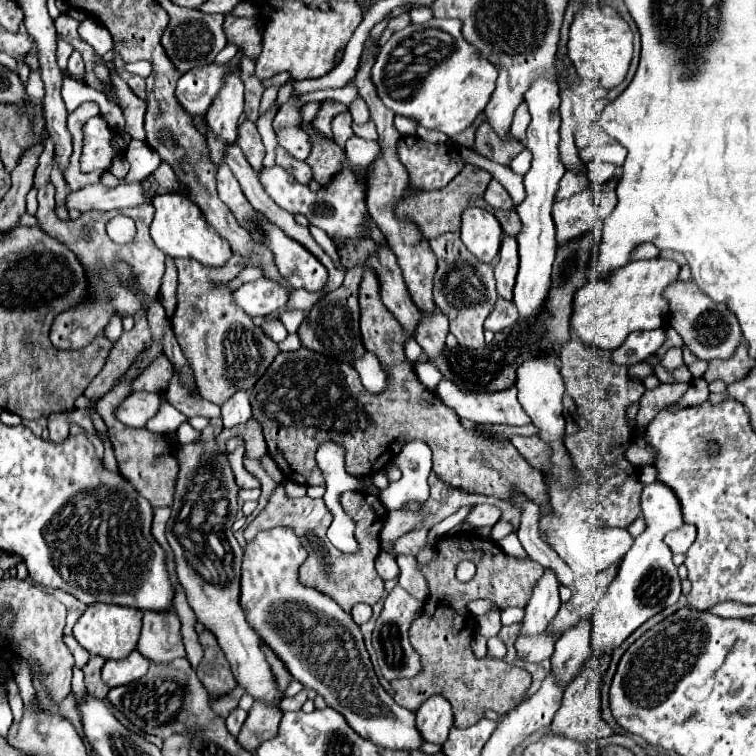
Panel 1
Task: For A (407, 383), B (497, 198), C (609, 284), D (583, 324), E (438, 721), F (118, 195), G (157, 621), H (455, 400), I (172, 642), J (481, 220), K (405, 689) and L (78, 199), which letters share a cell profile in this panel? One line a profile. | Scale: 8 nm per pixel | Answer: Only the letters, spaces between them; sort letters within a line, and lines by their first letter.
A
B
C D
E
F L
G I
H
J
K

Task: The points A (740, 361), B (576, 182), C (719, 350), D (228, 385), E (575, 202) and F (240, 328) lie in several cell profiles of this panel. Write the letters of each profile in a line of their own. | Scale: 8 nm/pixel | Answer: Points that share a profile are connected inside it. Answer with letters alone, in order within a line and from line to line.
A
B
C
D F
E

